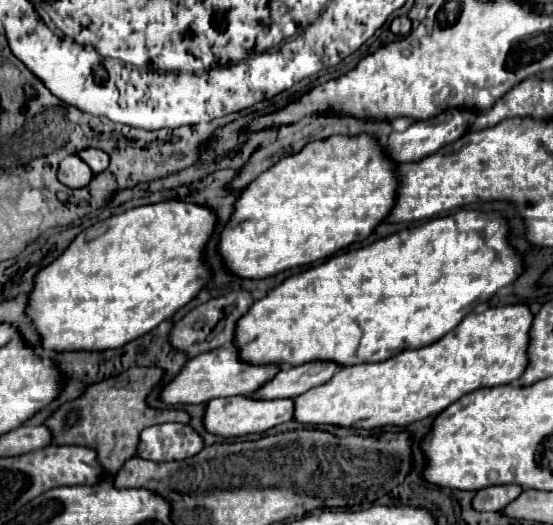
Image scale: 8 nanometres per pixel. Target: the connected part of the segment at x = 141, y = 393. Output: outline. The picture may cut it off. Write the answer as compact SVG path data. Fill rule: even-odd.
M132 367L132 369L128 369L128 371L124 371L124 373L116 375L116 377L110 377L110 379L104 379L104 381L100 381L100 383L94 383L94 385L86 387L86 391L84 391L78 399L70 401L70 403L66 403L66 405L62 405L62 407L58 407L58 409L44 421L44 425L46 425L46 427L50 429L50 433L52 433L52 445L68 445L68 443L72 443L72 445L90 447L90 449L96 451L96 459L98 459L98 463L104 467L104 471L106 471L108 475L116 475L116 473L120 471L120 467L122 467L130 457L136 455L138 437L140 437L140 433L142 433L146 427L158 425L158 423L168 423L168 421L188 423L188 415L186 415L186 411L182 411L182 409L156 411L156 409L146 407L144 399L146 399L146 395L152 391L152 387L162 379L162 375L164 375L162 369L158 369L158 367ZM72 407L76 407L76 409L80 411L80 421L76 423L76 427L58 427L58 423L64 421L66 413L68 413Z

